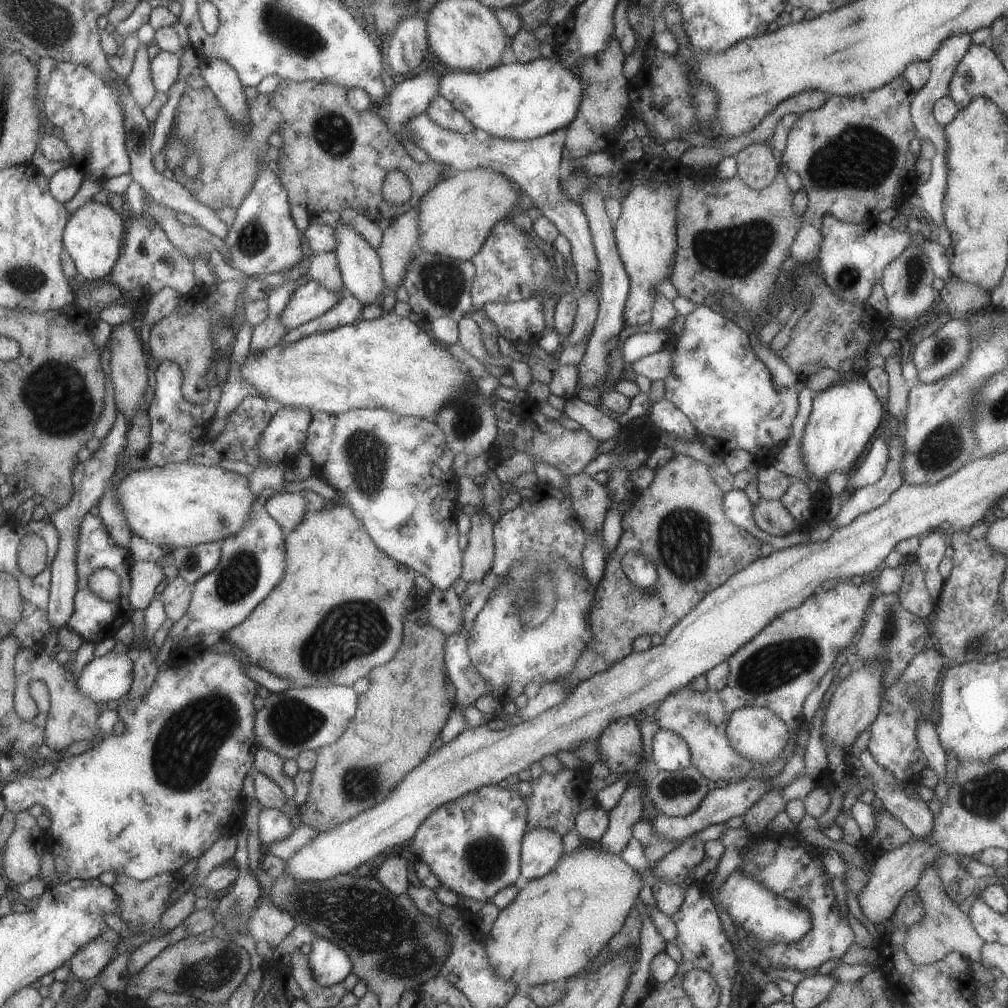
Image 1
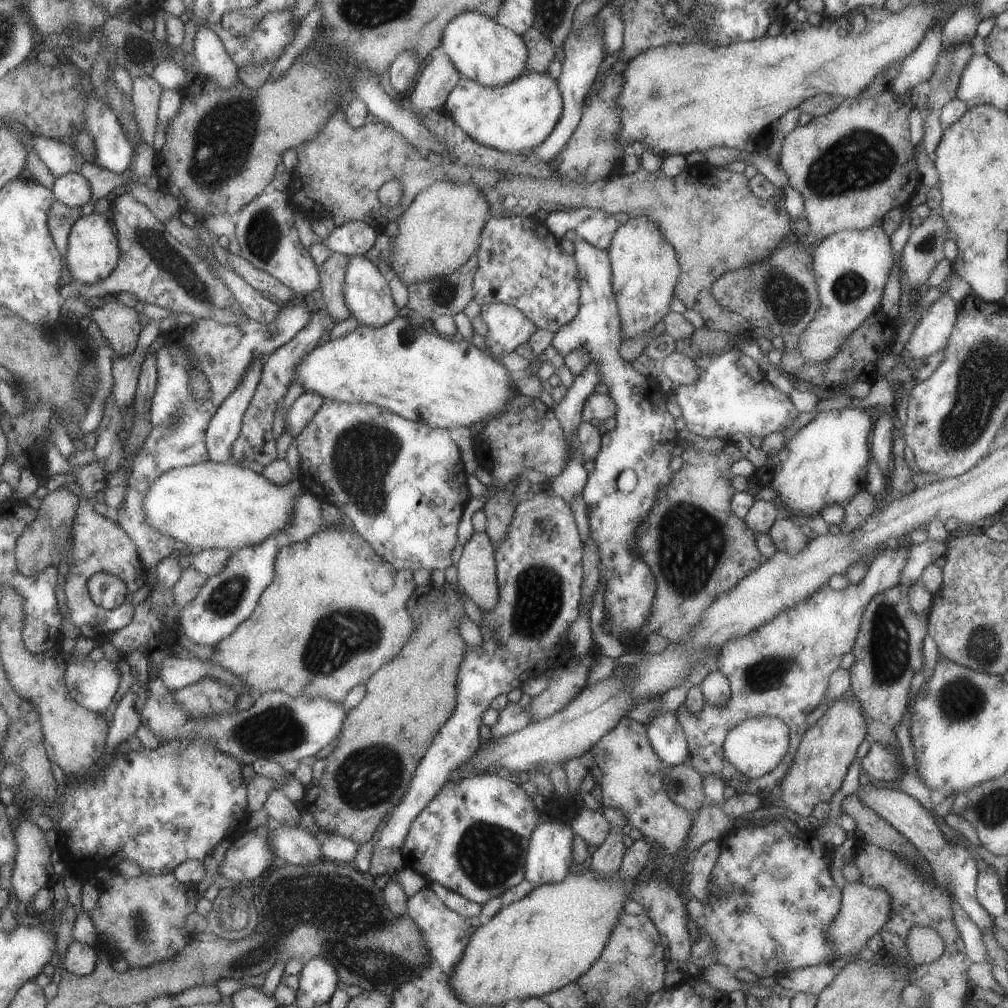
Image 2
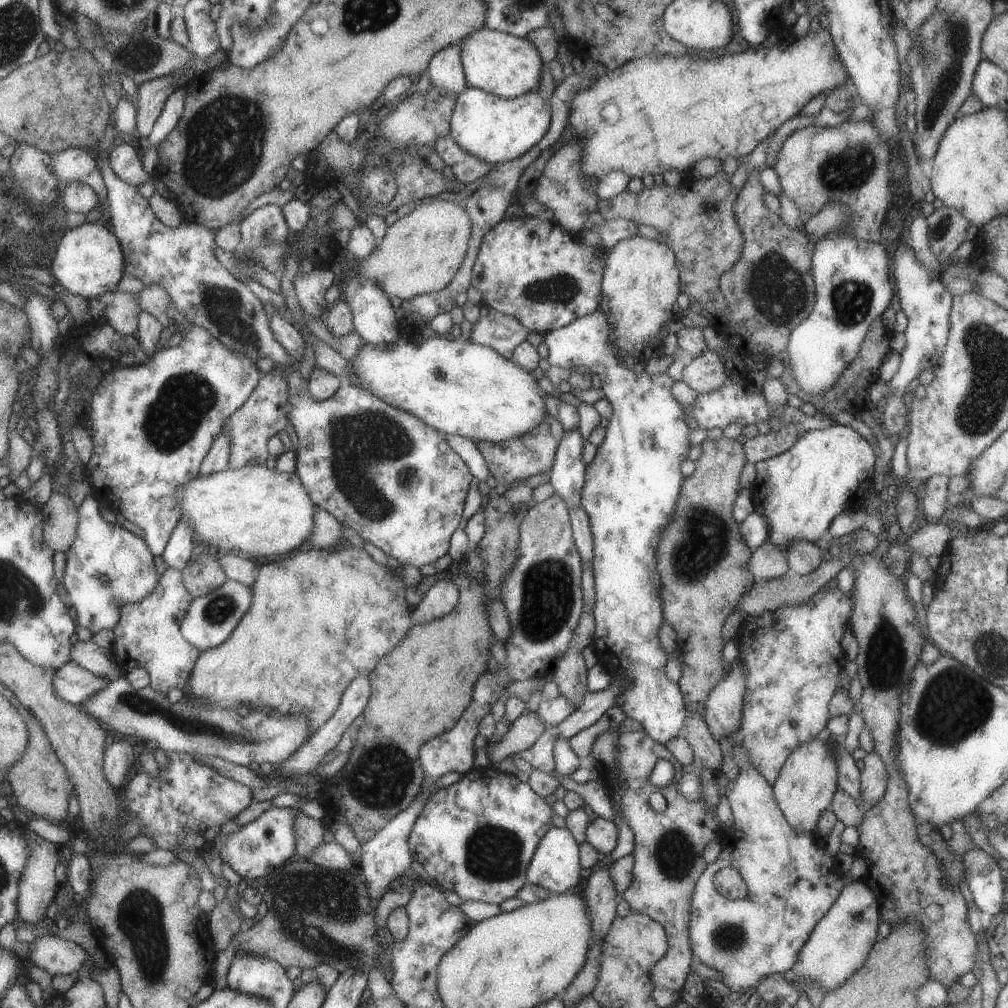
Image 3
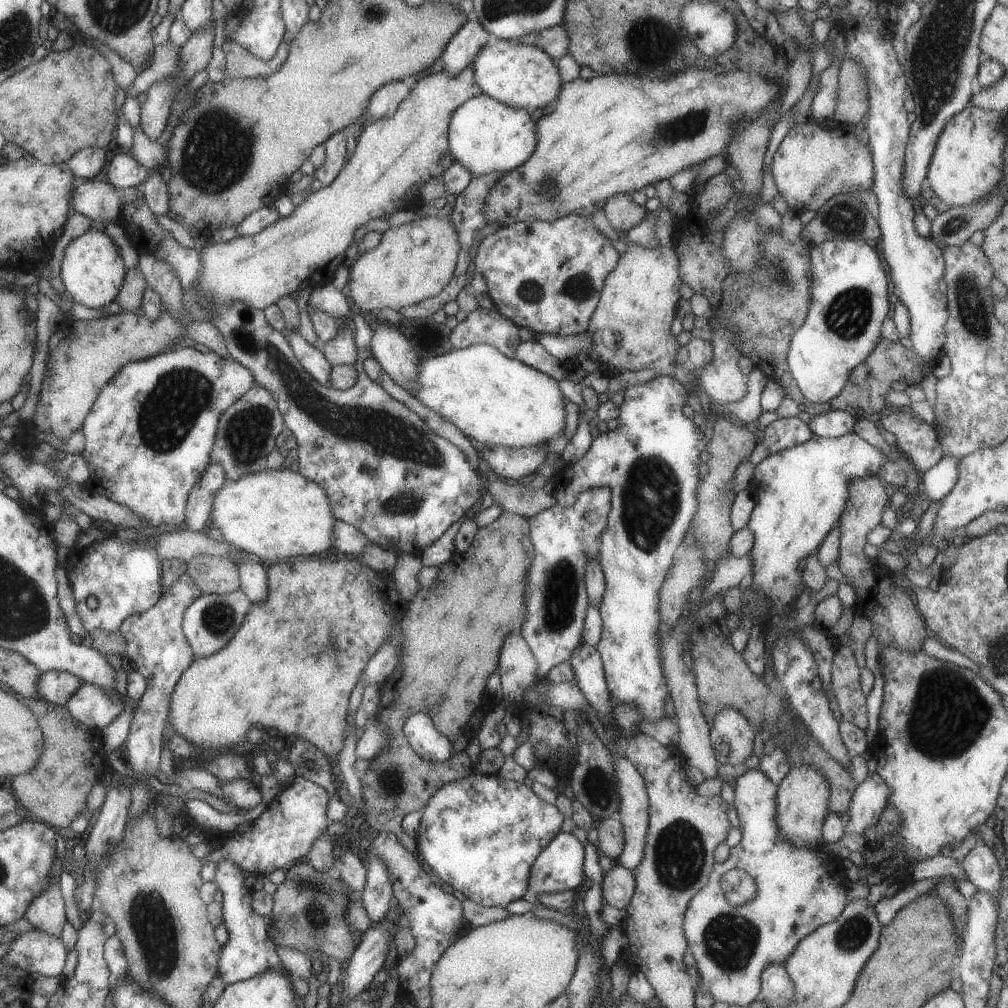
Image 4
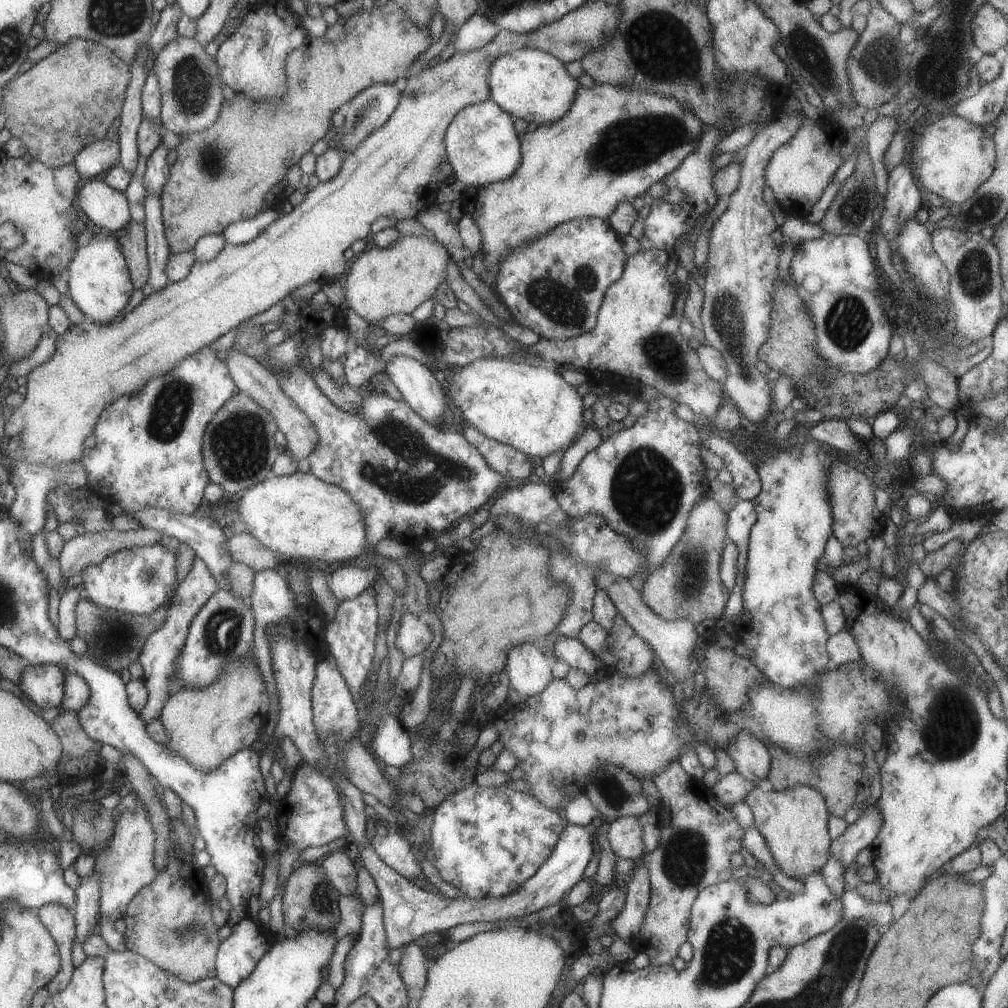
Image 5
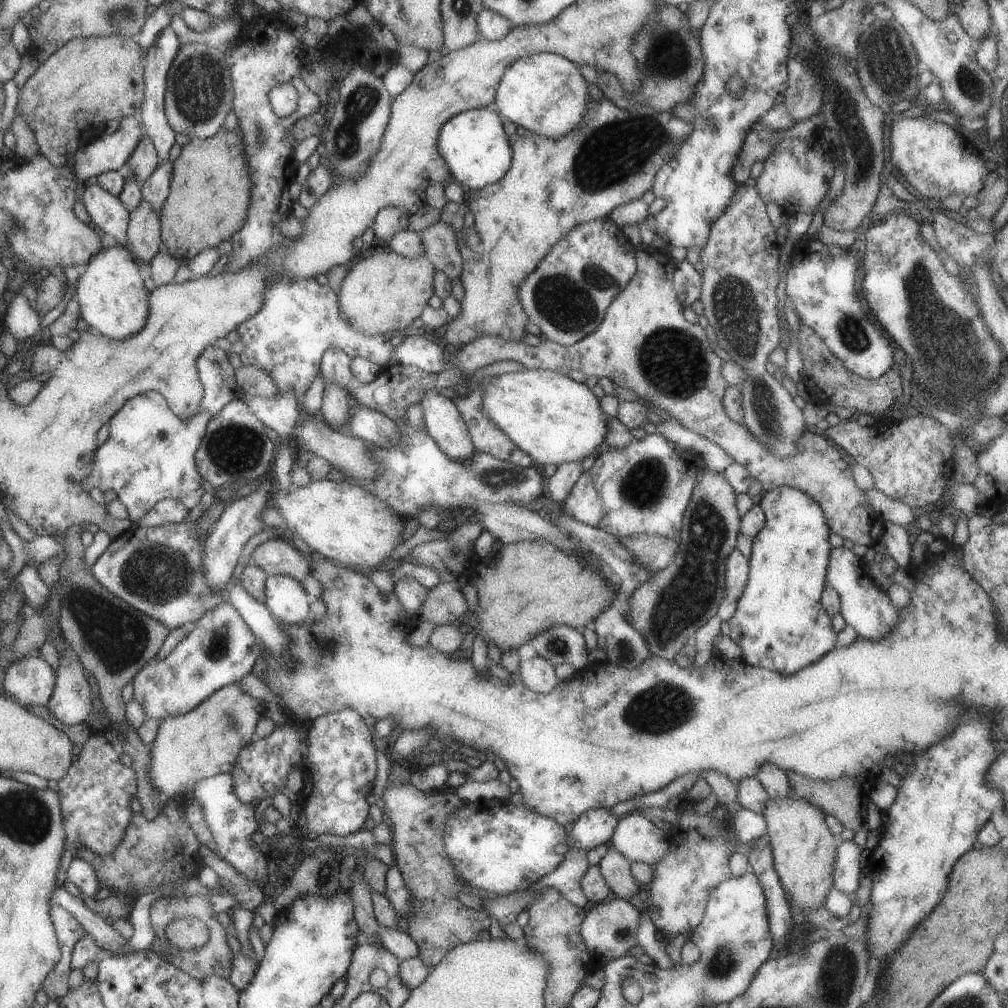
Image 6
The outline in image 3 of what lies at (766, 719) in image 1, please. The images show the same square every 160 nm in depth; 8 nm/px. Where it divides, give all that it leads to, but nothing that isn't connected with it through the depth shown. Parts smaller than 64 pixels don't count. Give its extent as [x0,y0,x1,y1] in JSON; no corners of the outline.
[688,745,844,995]

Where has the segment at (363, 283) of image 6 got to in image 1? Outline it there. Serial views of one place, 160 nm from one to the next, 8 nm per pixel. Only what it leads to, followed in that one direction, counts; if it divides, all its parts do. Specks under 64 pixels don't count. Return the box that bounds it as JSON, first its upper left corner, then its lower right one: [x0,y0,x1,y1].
[416,167,519,261]

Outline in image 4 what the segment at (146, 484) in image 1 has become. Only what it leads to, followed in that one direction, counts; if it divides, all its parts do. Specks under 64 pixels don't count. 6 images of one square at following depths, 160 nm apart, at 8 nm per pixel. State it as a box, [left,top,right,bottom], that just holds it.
[210,469,336,561]

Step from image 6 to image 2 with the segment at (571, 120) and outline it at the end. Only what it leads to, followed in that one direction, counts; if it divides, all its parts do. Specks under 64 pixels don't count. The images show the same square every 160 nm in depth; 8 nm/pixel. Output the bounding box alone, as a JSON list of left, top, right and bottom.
[440,10,528,87]

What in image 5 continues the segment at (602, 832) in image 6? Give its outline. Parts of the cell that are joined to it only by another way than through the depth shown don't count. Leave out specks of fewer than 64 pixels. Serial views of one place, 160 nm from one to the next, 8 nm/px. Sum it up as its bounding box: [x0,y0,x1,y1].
[329,772,595,950]

